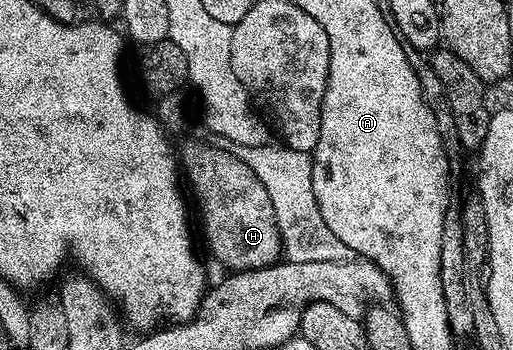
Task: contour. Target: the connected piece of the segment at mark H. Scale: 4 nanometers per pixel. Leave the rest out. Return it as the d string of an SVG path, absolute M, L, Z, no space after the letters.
M187 142L183 146L183 158L181 154L186 181L187 178L191 181L191 190L203 212L203 234L207 237L207 246L212 256L221 265L228 266L226 269L231 272L274 266L283 254L283 241L277 228L273 200L269 200L265 184L253 176L238 153L219 146L210 146L207 142Z

